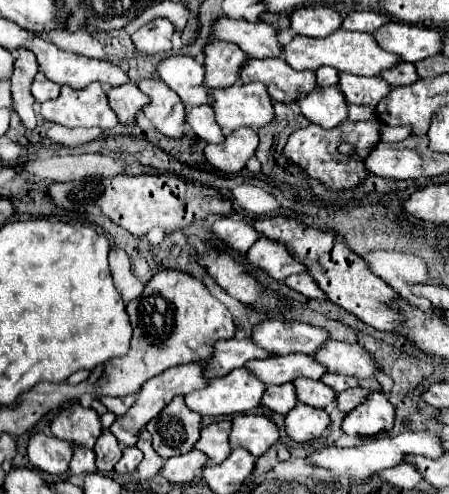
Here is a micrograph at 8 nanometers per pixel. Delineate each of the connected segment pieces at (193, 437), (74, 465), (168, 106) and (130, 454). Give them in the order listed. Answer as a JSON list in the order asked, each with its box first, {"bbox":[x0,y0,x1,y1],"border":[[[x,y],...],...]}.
[{"bbox":[147,395,201,459],"border":[[[177,395],[157,417],[147,423],[153,447],[163,459],[183,455],[195,447],[201,431],[201,417],[191,411],[183,395]]]},{"bbox":[71,447,95,477],"border":[[[75,447],[73,459],[71,459],[71,473],[77,477],[83,477],[87,473],[95,473],[95,453],[85,447]]]},{"bbox":[139,79,185,139],"border":[[[147,79],[139,83],[139,89],[151,99],[143,109],[145,117],[155,129],[167,137],[179,139],[185,135],[185,105],[175,91],[171,91],[161,79]]]},{"bbox":[115,447,143,473],"border":[[[127,447],[127,449],[123,449],[123,457],[115,465],[115,471],[117,473],[133,473],[139,467],[141,459],[143,459],[143,453],[137,447]]]}]

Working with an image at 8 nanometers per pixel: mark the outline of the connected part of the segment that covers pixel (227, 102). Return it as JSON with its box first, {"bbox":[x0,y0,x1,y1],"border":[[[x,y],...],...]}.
{"bbox":[211,83,275,135],"border":[[[263,83],[233,85],[227,89],[215,89],[211,93],[215,99],[213,109],[217,123],[225,135],[231,135],[231,131],[239,127],[259,129],[275,119],[273,101]]]}

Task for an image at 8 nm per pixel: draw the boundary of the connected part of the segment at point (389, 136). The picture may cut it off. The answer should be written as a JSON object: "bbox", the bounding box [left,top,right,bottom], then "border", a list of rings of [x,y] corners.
{"bbox":[381,125,409,143],"border":[[[383,125],[381,129],[381,139],[387,143],[395,143],[395,141],[403,141],[409,137],[409,129],[407,127],[391,127],[391,125]]]}

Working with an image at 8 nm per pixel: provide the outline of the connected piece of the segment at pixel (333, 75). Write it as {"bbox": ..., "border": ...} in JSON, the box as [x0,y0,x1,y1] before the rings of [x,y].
{"bbox":[315,67,339,87],"border":[[[319,67],[315,73],[317,73],[317,85],[319,87],[339,85],[339,71],[335,71],[333,67]]]}

